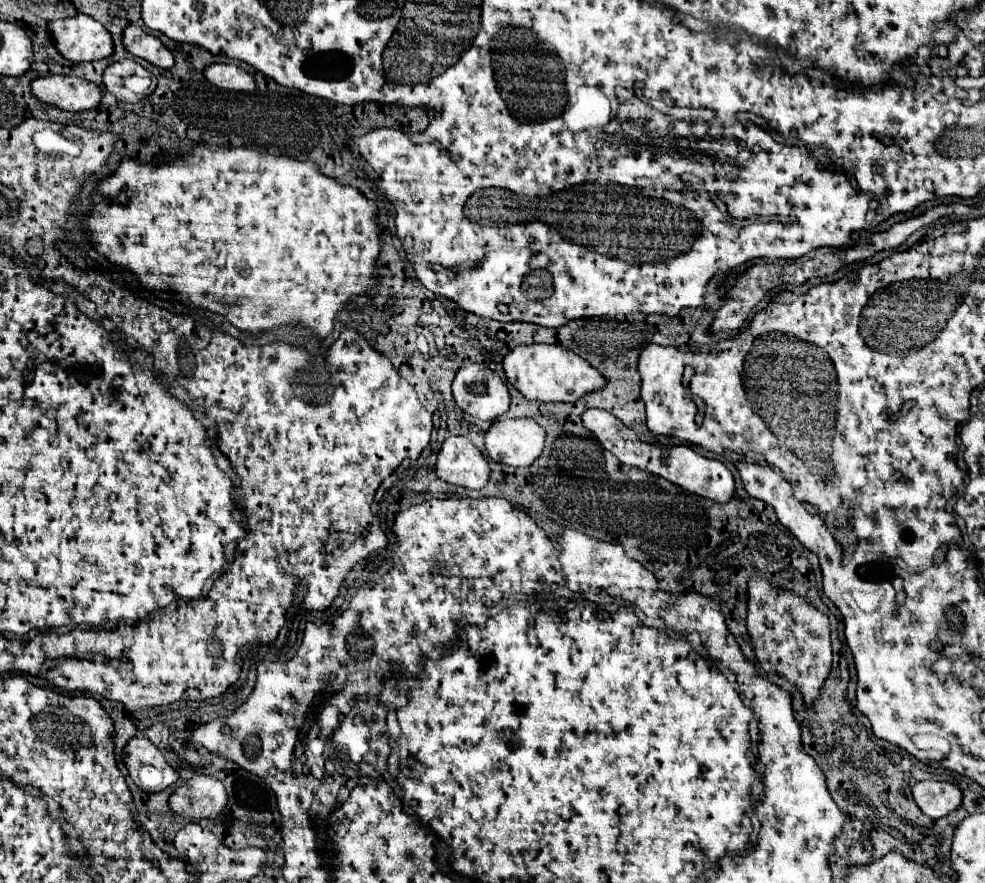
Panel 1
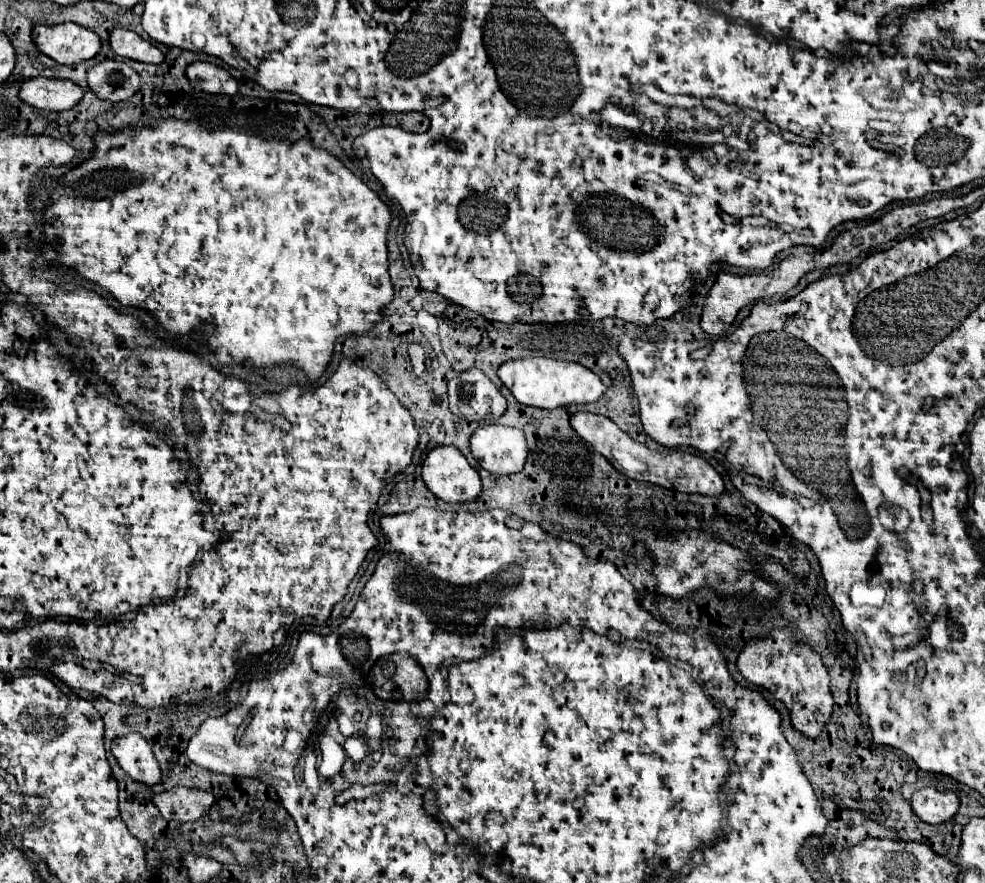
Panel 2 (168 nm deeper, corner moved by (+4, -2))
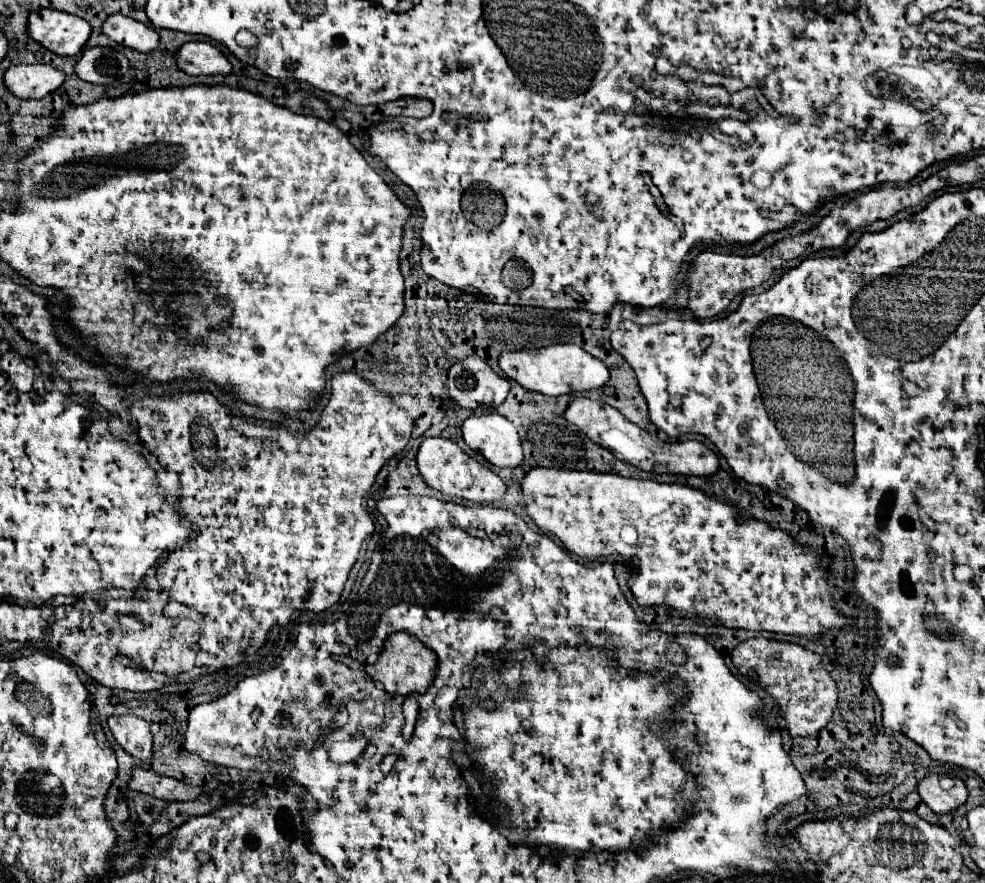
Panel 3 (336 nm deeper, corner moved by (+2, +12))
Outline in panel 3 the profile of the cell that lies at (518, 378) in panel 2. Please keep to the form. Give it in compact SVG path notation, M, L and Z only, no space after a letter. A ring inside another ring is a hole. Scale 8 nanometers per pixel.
M549 345L539 349L537 353L505 351L499 357L499 367L509 379L517 381L521 387L543 395L553 395L553 397L565 395L569 391L581 393L589 389L599 389L609 381L609 371L605 363L591 357L587 351L583 351L577 345Z

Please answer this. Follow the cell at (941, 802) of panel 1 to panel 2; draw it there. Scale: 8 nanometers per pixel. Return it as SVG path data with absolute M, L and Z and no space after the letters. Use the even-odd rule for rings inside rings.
M923 787L913 793L911 807L921 821L935 825L949 821L957 813L959 799L953 791L937 791L935 787Z

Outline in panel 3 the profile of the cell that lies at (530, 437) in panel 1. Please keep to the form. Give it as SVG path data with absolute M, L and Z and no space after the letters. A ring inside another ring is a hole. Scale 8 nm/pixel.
M497 413L471 415L463 421L465 443L497 467L517 467L523 461L523 447L511 421Z

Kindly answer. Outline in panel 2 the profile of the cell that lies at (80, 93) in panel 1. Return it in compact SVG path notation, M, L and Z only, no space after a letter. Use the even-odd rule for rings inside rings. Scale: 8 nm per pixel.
M35 77L25 79L21 85L21 99L31 107L45 111L67 111L83 99L83 89L69 79Z

